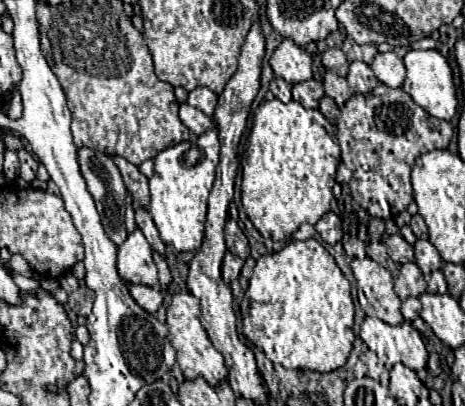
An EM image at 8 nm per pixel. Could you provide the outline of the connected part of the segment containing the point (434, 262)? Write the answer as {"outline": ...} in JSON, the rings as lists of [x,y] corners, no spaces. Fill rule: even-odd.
{"outline":[[[417,240],[417,244],[415,244],[415,262],[423,270],[423,274],[429,274],[433,270],[441,270],[445,266],[445,262],[439,256],[437,248],[429,240]]]}

